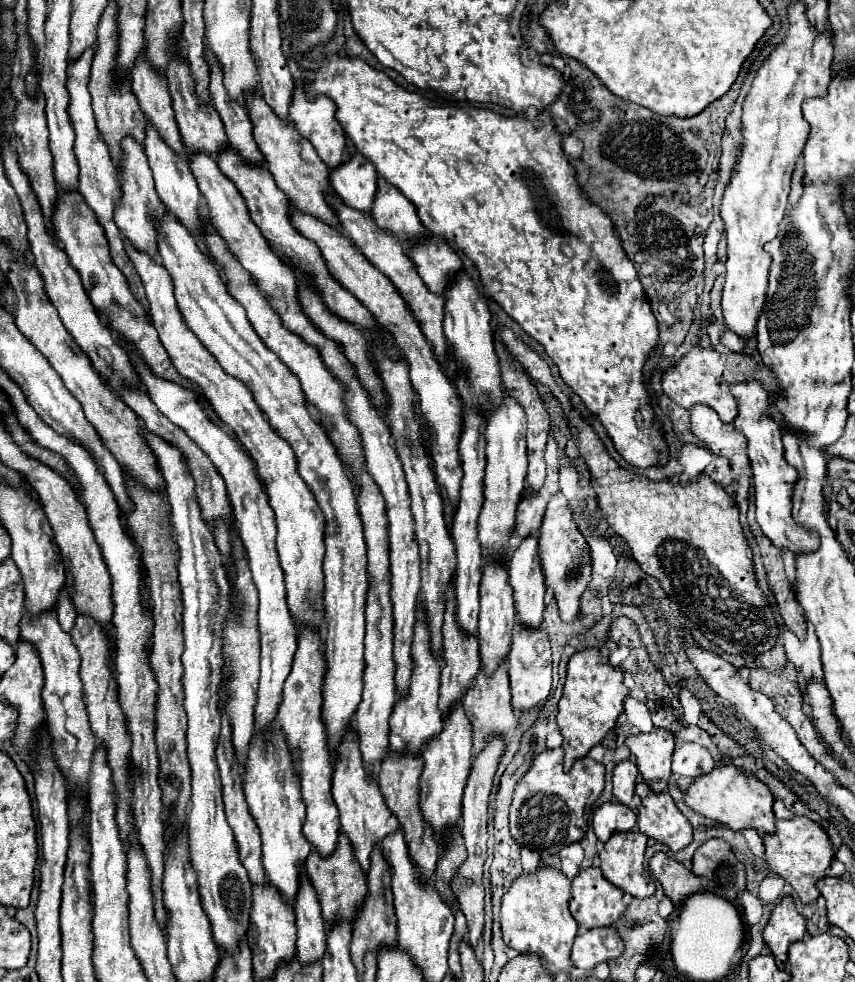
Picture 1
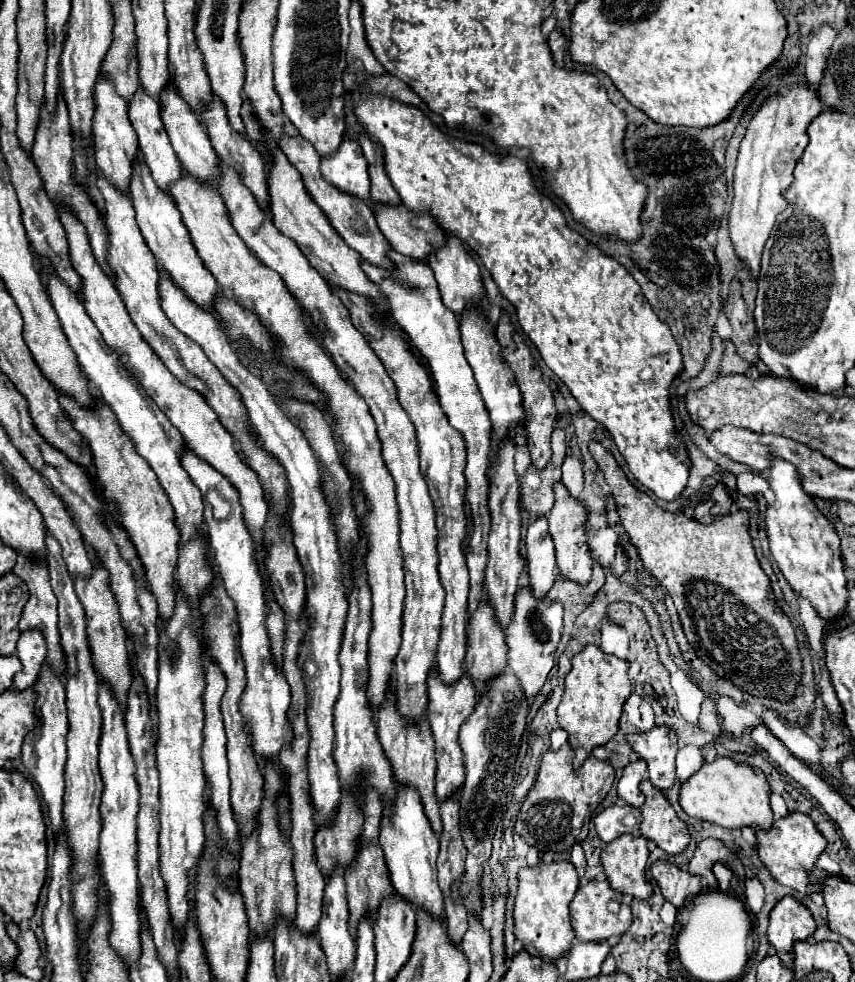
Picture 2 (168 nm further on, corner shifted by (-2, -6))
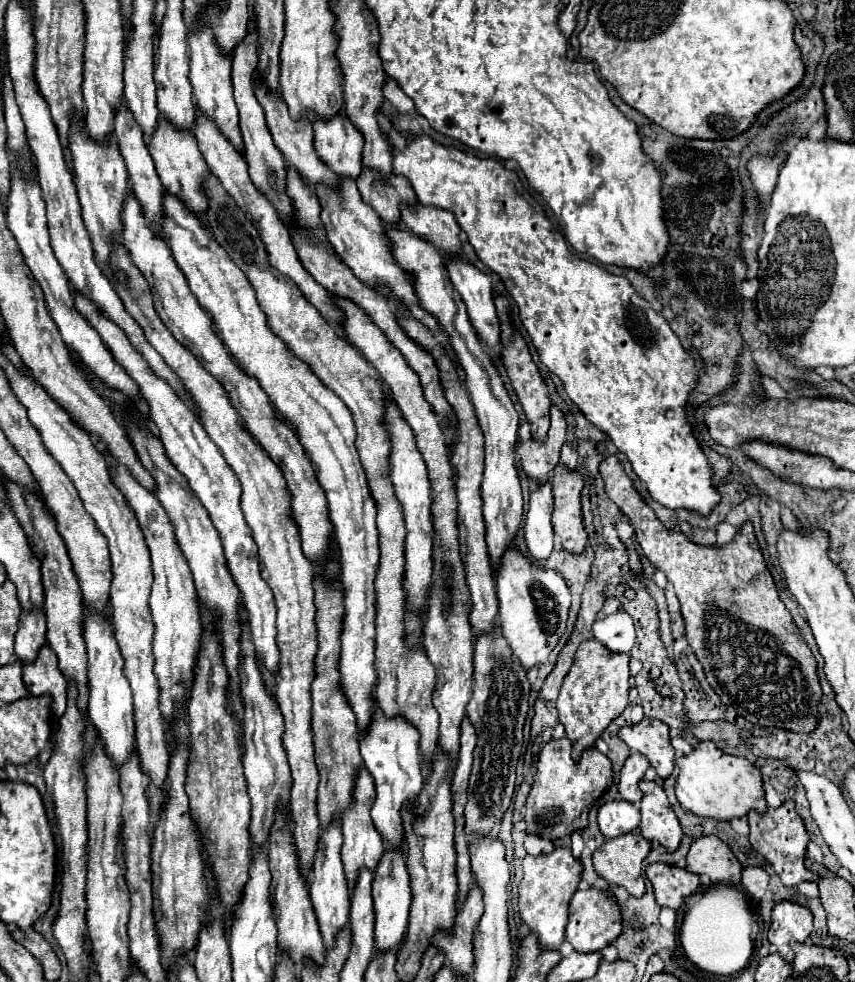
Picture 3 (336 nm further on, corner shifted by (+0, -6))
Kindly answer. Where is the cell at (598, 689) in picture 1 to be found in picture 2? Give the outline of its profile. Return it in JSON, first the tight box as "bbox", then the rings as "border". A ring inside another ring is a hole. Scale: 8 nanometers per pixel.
{"bbox":[557,644,631,770],"border":[[[589,644],[573,658],[573,668],[565,678],[563,700],[557,708],[557,720],[569,734],[569,744],[575,752],[573,768],[577,770],[585,758],[591,756],[595,746],[603,746],[617,732],[623,704],[631,694],[631,682],[627,676],[629,662],[605,654],[599,646]]]}

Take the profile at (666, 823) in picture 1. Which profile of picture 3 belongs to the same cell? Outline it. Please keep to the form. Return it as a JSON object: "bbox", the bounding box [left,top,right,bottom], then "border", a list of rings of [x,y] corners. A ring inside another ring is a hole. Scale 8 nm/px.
{"bbox":[639,780,683,852],"border":[[[641,780],[639,782],[643,790],[643,800],[641,800],[641,836],[647,840],[657,840],[663,848],[669,852],[675,852],[681,844],[683,832],[677,822],[677,816],[673,814],[669,800],[663,792],[663,788],[657,782]]]}

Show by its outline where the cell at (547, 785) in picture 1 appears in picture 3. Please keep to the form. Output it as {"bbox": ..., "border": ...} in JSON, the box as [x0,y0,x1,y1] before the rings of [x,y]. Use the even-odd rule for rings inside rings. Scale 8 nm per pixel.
{"bbox":[523,738,613,840],"border":[[[567,738],[561,740],[553,740],[547,742],[539,754],[539,762],[537,762],[537,774],[531,786],[531,792],[527,796],[527,804],[525,804],[525,812],[523,812],[523,820],[525,820],[525,832],[527,834],[535,834],[547,840],[559,840],[569,836],[573,830],[583,830],[589,824],[589,810],[593,808],[595,800],[611,786],[613,782],[613,772],[611,772],[611,762],[605,754],[597,752],[595,748],[589,748],[583,752],[581,760],[575,762],[571,758],[571,742]]]}

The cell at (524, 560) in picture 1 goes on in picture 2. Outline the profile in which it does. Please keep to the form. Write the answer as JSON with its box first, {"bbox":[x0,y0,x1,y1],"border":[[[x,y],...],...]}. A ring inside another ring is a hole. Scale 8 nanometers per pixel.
{"bbox":[525,516,555,598],"border":[[[539,516],[531,522],[525,536],[527,546],[527,570],[529,586],[535,598],[543,598],[555,582],[555,546],[551,542],[547,516]]]}

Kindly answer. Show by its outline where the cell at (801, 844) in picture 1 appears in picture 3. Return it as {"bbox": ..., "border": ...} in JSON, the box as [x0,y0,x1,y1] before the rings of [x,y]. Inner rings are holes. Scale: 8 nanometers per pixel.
{"bbox":[747,802,817,886],"border":[[[783,802],[777,810],[767,810],[763,816],[757,812],[749,812],[747,814],[749,820],[749,842],[753,846],[753,850],[757,850],[759,854],[765,856],[765,860],[773,866],[773,870],[777,872],[777,876],[781,878],[781,882],[785,886],[797,886],[801,882],[815,882],[817,876],[813,872],[809,872],[805,868],[805,852],[807,852],[807,844],[809,844],[809,834],[805,830],[805,824],[801,820],[801,816],[795,812],[793,802]]]}

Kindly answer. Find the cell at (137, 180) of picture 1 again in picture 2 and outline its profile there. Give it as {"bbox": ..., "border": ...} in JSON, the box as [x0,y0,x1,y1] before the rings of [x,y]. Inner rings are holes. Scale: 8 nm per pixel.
{"bbox":[93,76,139,190],"border":[[[99,76],[97,86],[95,86],[95,116],[93,116],[93,148],[95,148],[95,160],[99,172],[109,178],[115,186],[121,190],[129,188],[129,178],[133,172],[133,160],[139,150],[137,144],[137,134],[129,122],[127,116],[127,102],[115,92],[113,82],[107,76]]]}

